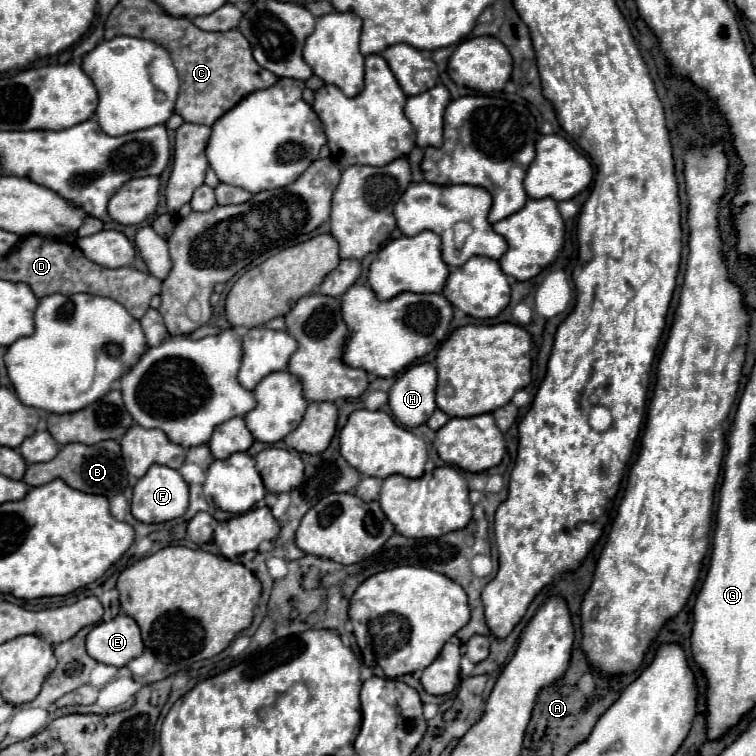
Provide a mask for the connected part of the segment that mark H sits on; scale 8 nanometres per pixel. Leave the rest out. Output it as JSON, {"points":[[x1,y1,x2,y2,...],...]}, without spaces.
{"points":[[430,362,410,366,390,390,390,410,404,426,424,424,436,410,436,368]]}

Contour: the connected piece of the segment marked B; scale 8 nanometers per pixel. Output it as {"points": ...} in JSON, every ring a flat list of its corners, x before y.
{"points":[[116,440,98,442,92,446,66,444,58,452,56,458,52,458,50,462,42,462,42,464,30,464,24,474,24,482,28,486,42,486,56,478,62,478,68,486,72,486,80,492,86,492,86,494,102,494,106,498,112,498,112,496,124,492,124,488,128,486,128,472,124,468,120,444]]}

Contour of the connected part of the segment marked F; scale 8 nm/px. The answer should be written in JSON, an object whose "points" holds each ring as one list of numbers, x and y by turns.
{"points":[[154,464,134,486,132,496,132,516,144,524,154,522,168,522,178,516,182,516,188,510,188,484,178,474,178,470,172,470,168,466]]}

